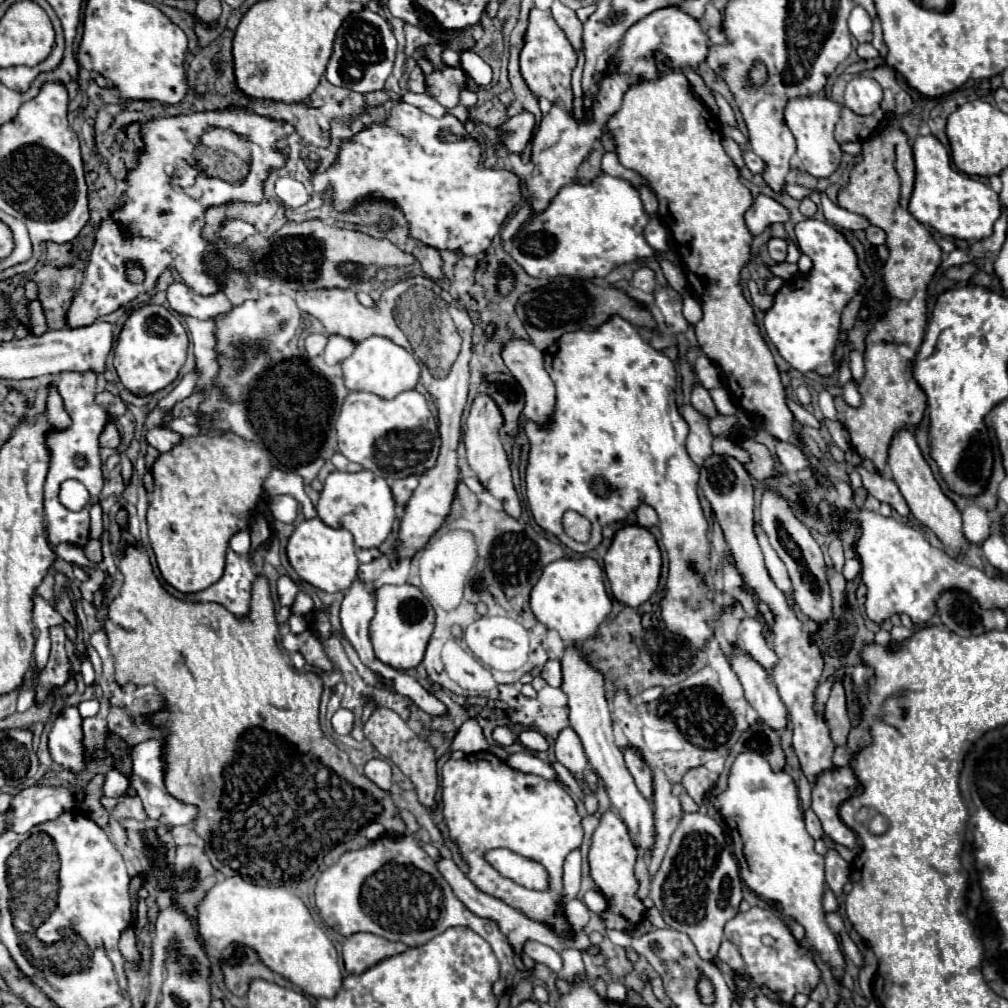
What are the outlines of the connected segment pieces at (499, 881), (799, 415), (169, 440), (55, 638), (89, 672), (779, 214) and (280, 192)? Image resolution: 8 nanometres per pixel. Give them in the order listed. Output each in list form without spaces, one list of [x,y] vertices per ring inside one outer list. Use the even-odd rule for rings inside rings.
[[[479,751],[479,753],[465,755],[461,761],[449,759],[443,765],[441,789],[443,789],[443,817],[445,817],[447,831],[449,831],[449,839],[459,847],[463,861],[469,865],[467,877],[473,881],[473,885],[479,891],[483,891],[495,899],[501,899],[509,907],[521,911],[531,921],[549,925],[559,937],[573,937],[573,927],[567,921],[563,907],[561,907],[563,861],[571,851],[581,847],[583,827],[581,827],[581,815],[577,813],[577,805],[575,805],[573,797],[569,795],[569,791],[563,785],[559,785],[555,781],[547,781],[539,775],[531,775],[531,773],[527,775],[521,771],[513,771],[505,761],[495,757],[491,751]],[[497,847],[511,849],[515,853],[521,853],[523,857],[529,857],[529,859],[535,859],[537,863],[541,863],[549,871],[551,889],[547,893],[525,889],[523,885],[499,875],[499,871],[495,871],[495,867],[491,867],[491,863],[485,859],[485,853],[489,849],[497,849]]]
[[[787,398],[787,405],[789,405],[789,408],[791,409],[791,411],[793,411],[795,418],[801,425],[807,425],[813,428],[819,428],[821,426],[819,421],[814,417],[814,415],[808,412],[799,403]]]
[[[151,427],[147,429],[147,443],[151,447],[155,447],[157,451],[169,451],[171,447],[175,447],[175,443],[181,441],[181,435],[179,433],[173,433],[165,427]]]
[[[51,627],[51,655],[47,667],[39,675],[37,703],[41,703],[51,689],[63,685],[69,679],[69,663],[65,655],[65,631],[63,627]]]
[[[87,655],[81,657],[81,673],[83,673],[85,685],[91,685],[95,681],[95,671],[93,671],[93,665],[91,665],[91,661],[89,661]]]
[[[759,195],[755,197],[753,205],[749,207],[749,211],[745,213],[745,223],[747,229],[753,235],[761,235],[767,227],[771,227],[777,221],[787,221],[789,219],[789,211],[779,205],[775,199],[767,197],[767,195]]]
[[[279,177],[275,183],[275,193],[283,205],[299,207],[309,201],[309,193],[295,177]]]

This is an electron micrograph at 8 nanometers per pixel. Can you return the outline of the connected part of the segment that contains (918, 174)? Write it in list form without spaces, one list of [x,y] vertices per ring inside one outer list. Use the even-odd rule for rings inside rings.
[[[917,135],[913,141],[915,159],[915,191],[909,201],[909,211],[927,227],[955,239],[983,239],[993,231],[993,223],[1001,215],[999,195],[985,183],[953,171],[947,149],[935,135]]]

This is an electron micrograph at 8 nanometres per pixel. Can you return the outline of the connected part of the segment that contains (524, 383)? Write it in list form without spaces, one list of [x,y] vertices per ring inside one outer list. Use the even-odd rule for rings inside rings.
[[[511,337],[503,347],[501,347],[501,357],[507,365],[507,369],[511,371],[511,375],[519,381],[519,385],[523,387],[523,393],[525,393],[525,409],[523,409],[523,417],[525,419],[531,419],[531,421],[537,421],[537,423],[543,423],[549,419],[551,411],[553,411],[553,405],[555,405],[555,385],[551,381],[551,377],[547,375],[545,371],[545,365],[543,365],[543,353],[531,343],[531,341],[525,341],[525,339],[519,339],[519,337]]]

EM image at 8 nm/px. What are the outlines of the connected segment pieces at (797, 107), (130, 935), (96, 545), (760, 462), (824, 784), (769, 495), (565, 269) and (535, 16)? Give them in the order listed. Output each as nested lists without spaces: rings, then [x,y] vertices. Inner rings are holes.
[[[825,97],[793,99],[785,107],[785,121],[797,141],[797,157],[801,159],[803,169],[817,179],[829,177],[841,163],[843,151],[833,137],[837,119],[839,119],[839,105],[833,103],[831,99],[825,99]]]
[[[125,929],[121,933],[121,939],[119,939],[119,951],[121,955],[135,967],[141,965],[141,953],[139,953],[139,945],[137,945],[137,939],[135,939],[135,931],[133,929]]]
[[[91,539],[87,543],[87,547],[83,547],[87,559],[91,559],[93,563],[101,561],[101,542],[100,540]]]
[[[745,437],[739,439],[741,447],[747,449],[751,453],[751,461],[745,465],[745,469],[751,473],[751,477],[755,479],[767,479],[771,475],[775,475],[775,469],[773,469],[773,455],[769,453],[769,449],[761,443],[755,443],[755,441],[747,441]]]
[[[833,767],[813,787],[813,811],[819,817],[823,831],[835,841],[849,849],[857,843],[856,834],[841,821],[839,805],[857,793],[859,779],[851,767]]]
[[[777,491],[763,493],[759,517],[761,517],[761,527],[765,529],[769,537],[769,543],[773,545],[773,549],[777,551],[777,555],[783,559],[783,563],[789,569],[789,575],[795,587],[795,601],[799,603],[801,611],[809,619],[823,623],[825,619],[831,617],[831,595],[829,595],[829,583],[825,577],[825,561],[823,561],[823,553],[819,545],[813,541],[809,529],[797,519],[787,499],[783,499]]]
[[[599,175],[591,185],[565,185],[549,203],[549,207],[537,213],[513,239],[509,255],[527,271],[531,277],[577,277],[577,279],[593,279],[609,275],[617,265],[631,263],[641,257],[651,257],[655,251],[647,245],[643,237],[643,229],[649,217],[645,215],[643,203],[635,187],[627,181]]]
[[[531,9],[529,25],[523,35],[523,49],[519,55],[519,63],[521,63],[521,75],[537,99],[545,97],[547,101],[559,103],[567,113],[571,113],[571,101],[573,101],[571,73],[577,65],[577,53],[573,51],[563,29],[555,23],[549,9],[545,11]]]

